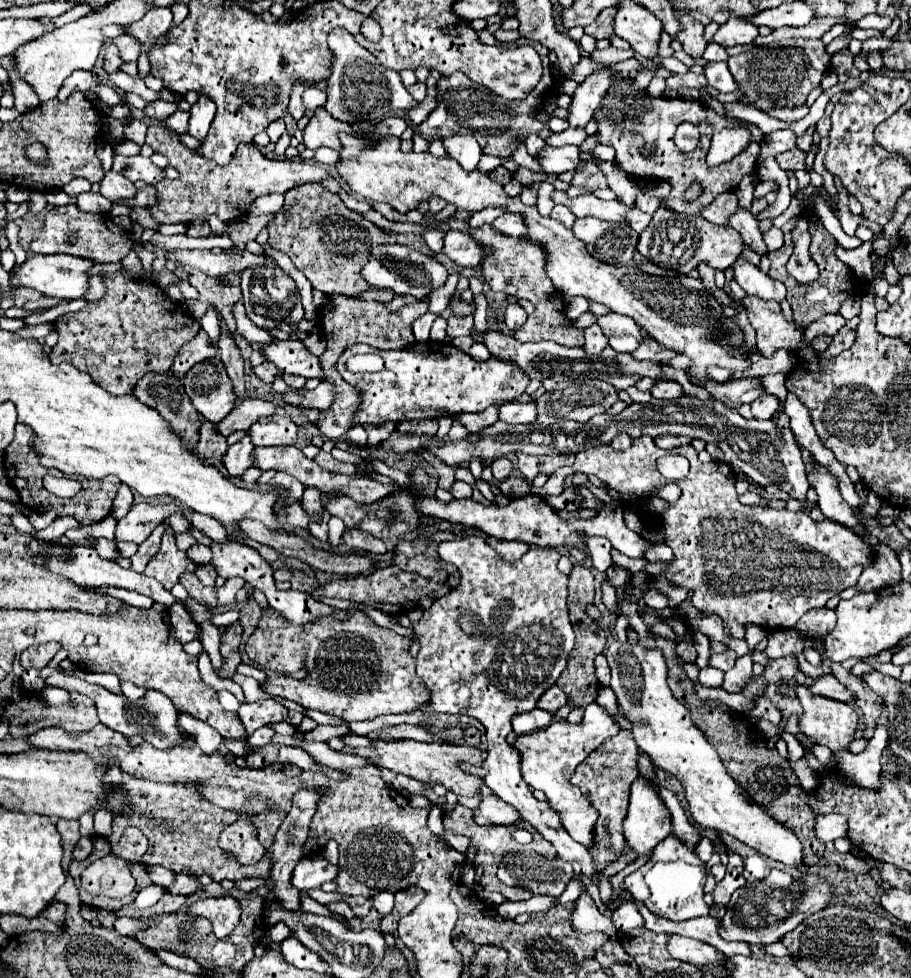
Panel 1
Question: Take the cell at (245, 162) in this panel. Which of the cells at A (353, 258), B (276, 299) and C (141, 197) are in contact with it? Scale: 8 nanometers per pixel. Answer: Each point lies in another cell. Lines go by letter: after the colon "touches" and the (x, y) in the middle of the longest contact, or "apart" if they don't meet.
A: touches (301, 184)
B: apart
C: touches (155, 198)

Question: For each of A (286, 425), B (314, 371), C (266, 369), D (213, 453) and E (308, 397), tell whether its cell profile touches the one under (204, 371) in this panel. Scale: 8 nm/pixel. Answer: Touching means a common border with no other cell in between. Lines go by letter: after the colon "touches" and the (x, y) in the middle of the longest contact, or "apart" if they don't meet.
A: apart
B: apart
C: apart
D: touches (209, 420)
E: apart

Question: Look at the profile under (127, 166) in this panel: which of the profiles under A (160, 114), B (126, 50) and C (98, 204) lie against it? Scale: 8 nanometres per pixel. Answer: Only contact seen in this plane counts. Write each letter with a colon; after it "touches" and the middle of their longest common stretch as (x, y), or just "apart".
A: apart
B: apart
C: apart

